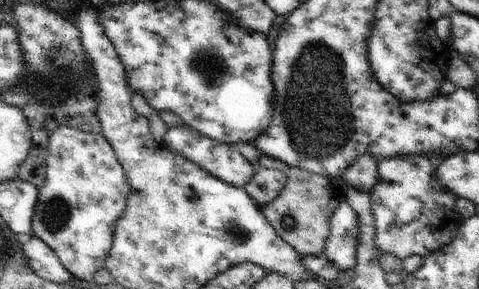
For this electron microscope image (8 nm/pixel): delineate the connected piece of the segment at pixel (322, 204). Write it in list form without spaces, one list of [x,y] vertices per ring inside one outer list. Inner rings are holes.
[[[289,166],[283,169],[288,176],[280,196],[259,208],[276,234],[301,254],[317,255],[323,252],[331,232],[331,218],[340,203],[345,200],[344,190],[336,188],[332,179]]]

